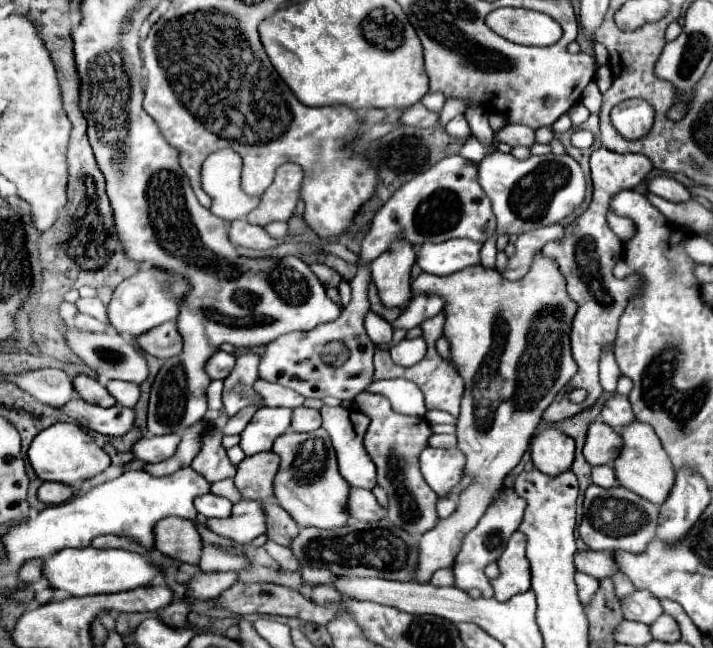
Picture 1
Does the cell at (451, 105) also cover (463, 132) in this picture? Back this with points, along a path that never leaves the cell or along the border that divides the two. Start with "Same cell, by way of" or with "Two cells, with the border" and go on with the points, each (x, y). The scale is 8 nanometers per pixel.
Two cells, with the border (445, 127), (446, 124), (448, 124), (448, 122), (452, 120), (452, 118), (455, 118), (460, 114), (464, 115)

